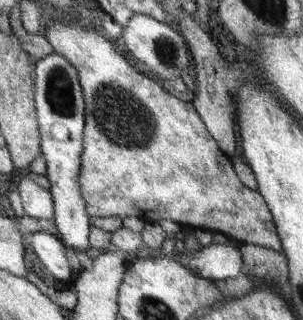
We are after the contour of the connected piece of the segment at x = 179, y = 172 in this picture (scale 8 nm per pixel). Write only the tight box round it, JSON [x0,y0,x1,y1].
[44,20,281,253]

